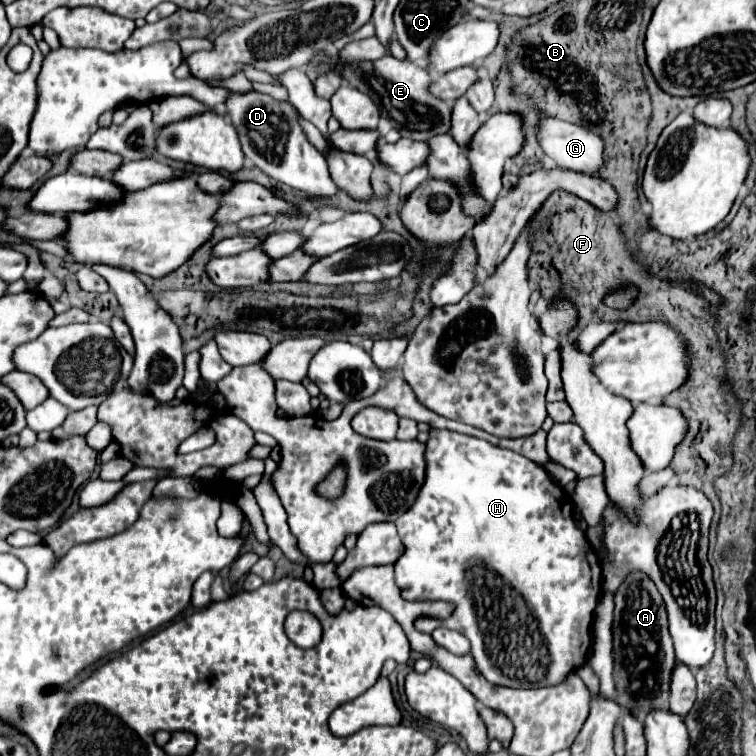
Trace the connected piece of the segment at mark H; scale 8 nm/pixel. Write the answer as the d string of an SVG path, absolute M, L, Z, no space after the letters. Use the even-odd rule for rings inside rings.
M430 430L430 440L426 442L426 460L428 460L428 472L426 482L412 504L412 508L402 514L396 520L398 534L404 544L404 554L394 564L396 568L396 586L402 592L404 600L450 600L456 602L456 612L448 620L434 620L434 618L418 618L416 630L430 634L434 628L448 628L464 634L472 644L472 656L476 662L478 672L496 686L512 686L512 688L544 688L544 686L556 686L568 678L568 674L578 672L588 662L588 650L590 650L590 626L592 626L592 614L598 604L598 596L602 590L602 566L598 554L588 544L584 532L580 532L572 520L572 502L570 496L566 498L564 490L560 490L550 478L544 468L538 464L532 464L532 460L524 460L524 456L516 452L508 452L502 448L496 448L480 438L470 438L458 432L448 430Z

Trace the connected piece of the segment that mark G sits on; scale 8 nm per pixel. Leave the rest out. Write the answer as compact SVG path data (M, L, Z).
M546 116L542 118L542 124L540 124L540 142L542 142L544 154L554 158L558 162L558 168L562 170L598 176L600 170L604 168L604 140L584 126Z

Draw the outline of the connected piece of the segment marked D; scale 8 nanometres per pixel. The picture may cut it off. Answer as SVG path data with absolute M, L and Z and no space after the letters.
M256 90L248 94L232 92L226 110L232 126L240 136L244 156L252 160L262 172L282 184L288 184L296 190L304 190L308 198L318 202L328 202L336 196L338 188L330 178L328 164L324 156L316 152L312 144L308 144L308 138L302 134L302 128L298 124L298 110L290 102L280 104L274 98Z

